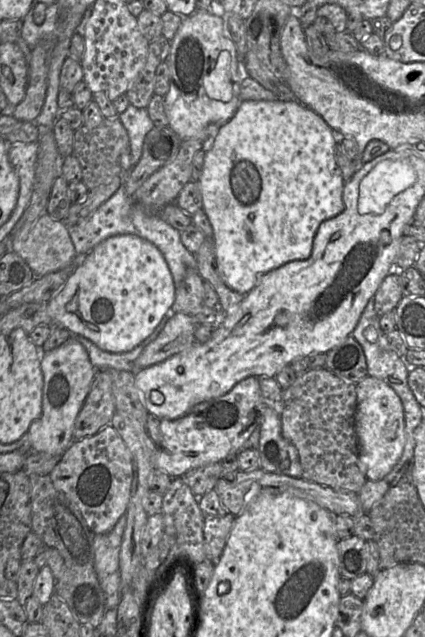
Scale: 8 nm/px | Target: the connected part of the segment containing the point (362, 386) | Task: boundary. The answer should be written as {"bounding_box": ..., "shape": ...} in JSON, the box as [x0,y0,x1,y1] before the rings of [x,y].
{"bounding_box":[354,376,405,480],"shape":[[[367,376],[356,384],[357,404],[354,425],[359,460],[367,480],[382,480],[395,466],[405,445],[404,410],[400,398],[385,382]]]}

